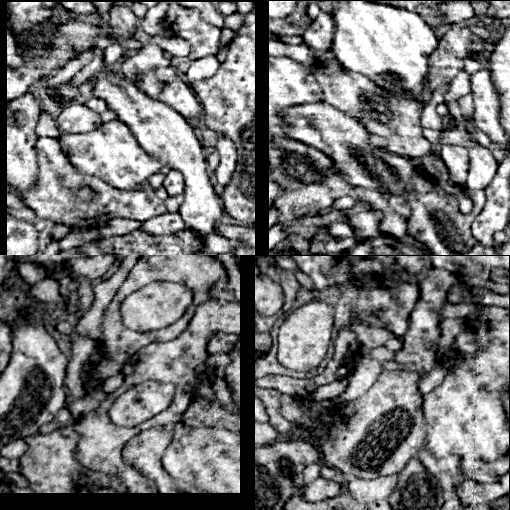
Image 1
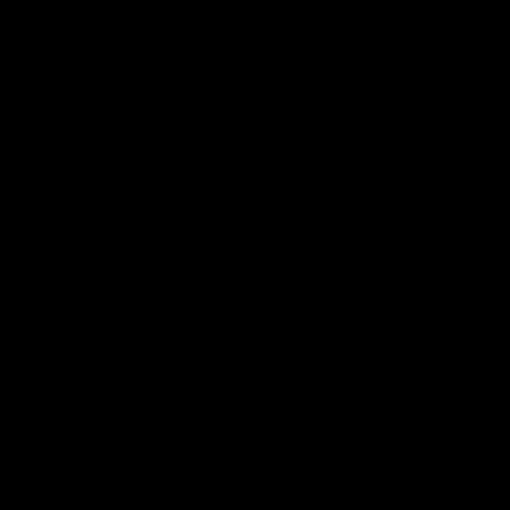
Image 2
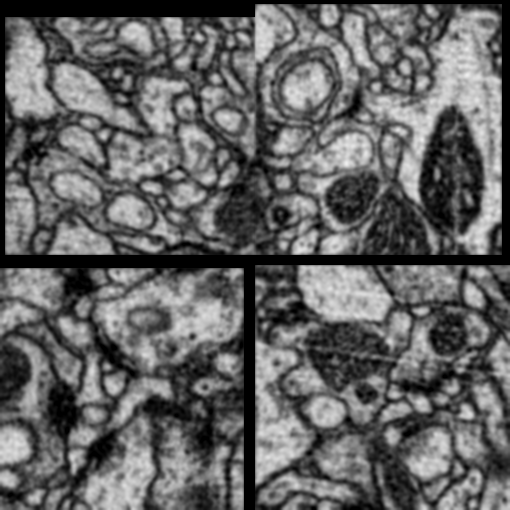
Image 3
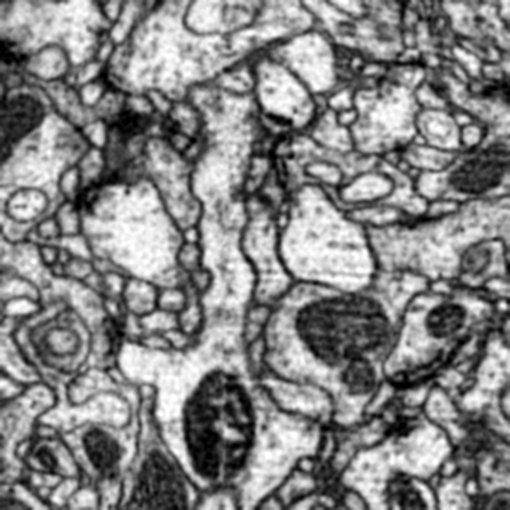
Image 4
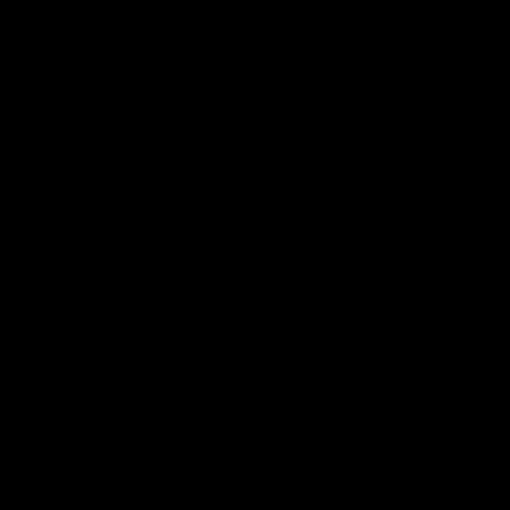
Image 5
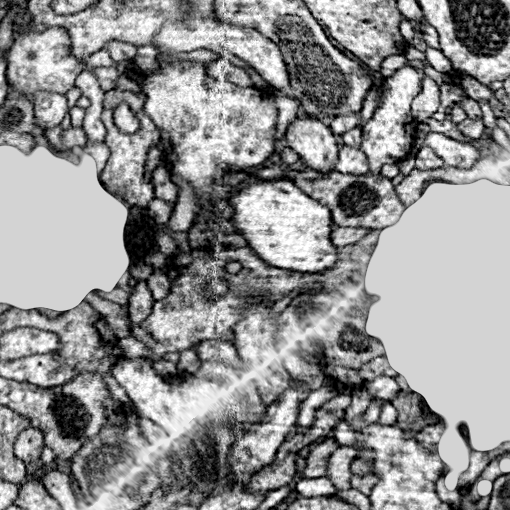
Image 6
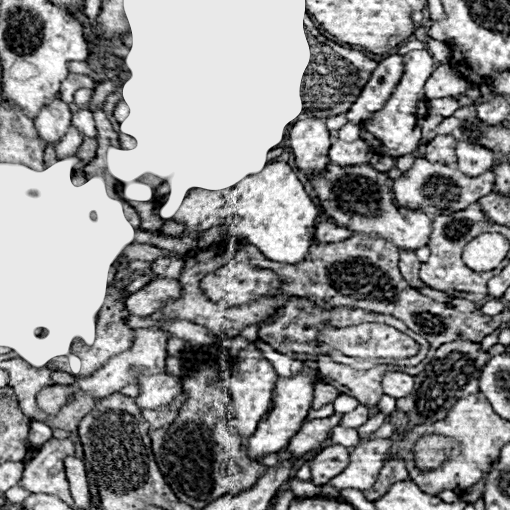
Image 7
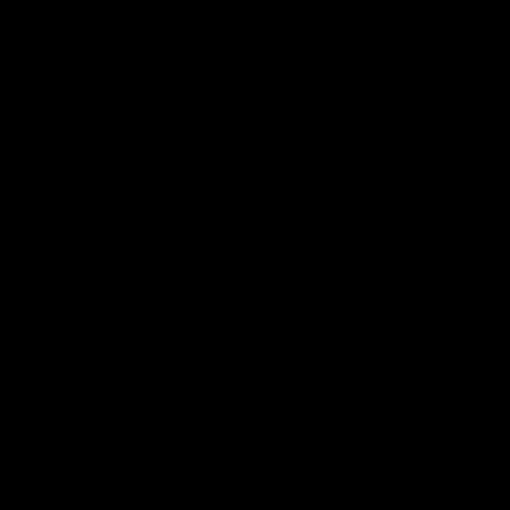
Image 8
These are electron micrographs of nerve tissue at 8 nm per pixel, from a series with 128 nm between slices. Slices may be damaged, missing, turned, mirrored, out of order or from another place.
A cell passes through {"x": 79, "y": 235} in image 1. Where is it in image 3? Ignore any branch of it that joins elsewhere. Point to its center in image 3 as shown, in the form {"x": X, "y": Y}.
{"x": 467, "y": 198}

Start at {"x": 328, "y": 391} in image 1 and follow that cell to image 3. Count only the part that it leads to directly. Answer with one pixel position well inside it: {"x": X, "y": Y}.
{"x": 289, "y": 143}

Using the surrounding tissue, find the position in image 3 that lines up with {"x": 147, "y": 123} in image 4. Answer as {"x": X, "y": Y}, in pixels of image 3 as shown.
{"x": 137, "y": 388}

